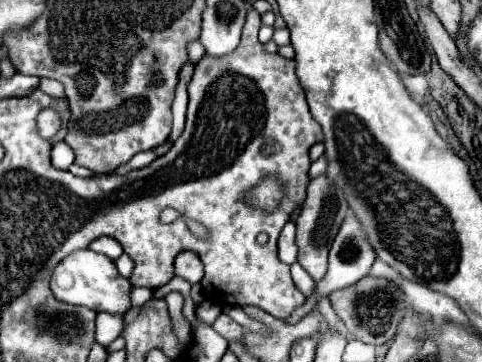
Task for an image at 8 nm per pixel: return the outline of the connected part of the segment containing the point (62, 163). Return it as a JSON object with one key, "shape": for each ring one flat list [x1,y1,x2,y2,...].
{"shape":[[57,142,53,148,51,148,51,162,55,168,59,170,67,170,75,160,75,154,73,150,65,144,65,142]]}

